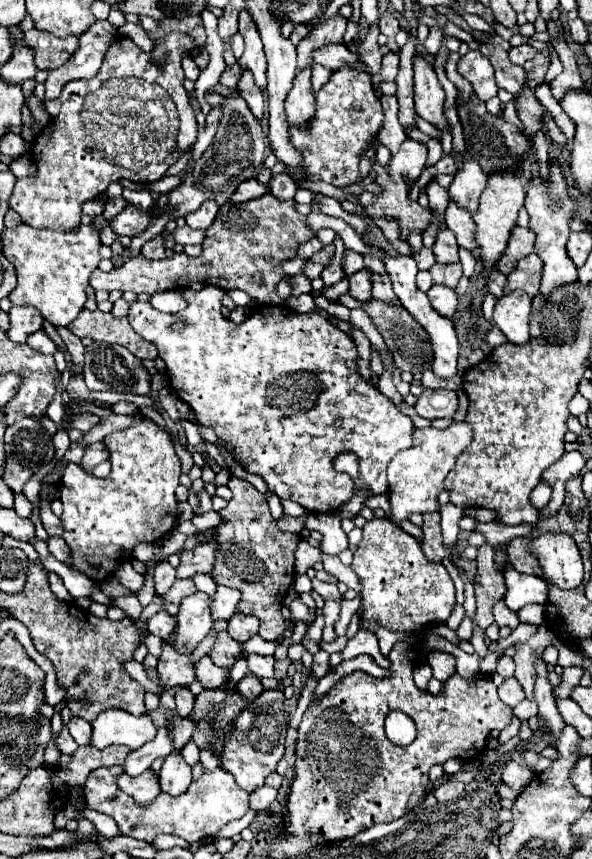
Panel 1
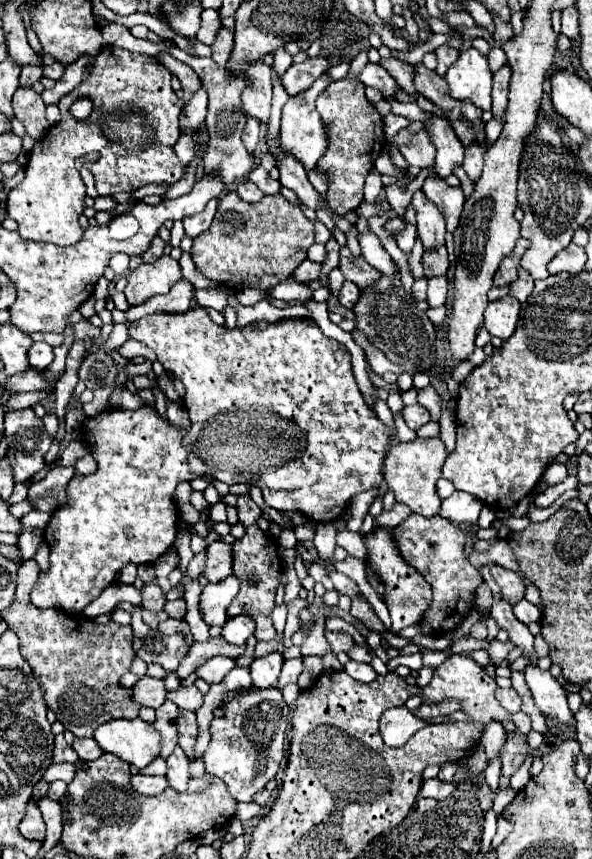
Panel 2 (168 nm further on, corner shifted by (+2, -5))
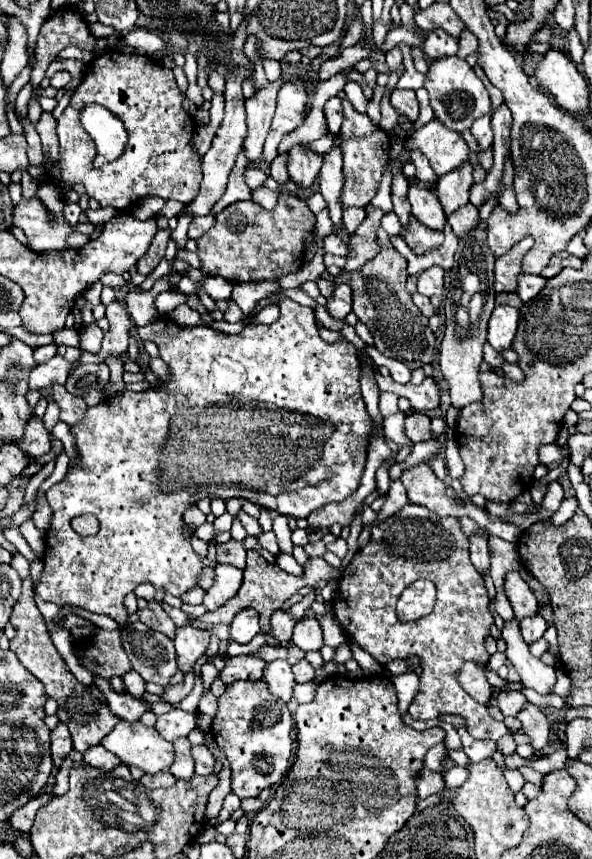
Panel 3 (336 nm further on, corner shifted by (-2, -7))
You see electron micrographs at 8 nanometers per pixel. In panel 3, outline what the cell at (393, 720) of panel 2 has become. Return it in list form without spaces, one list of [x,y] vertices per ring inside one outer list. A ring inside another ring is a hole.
[[[402,673],[392,677],[392,683],[396,685],[396,691],[398,691],[398,711],[404,717],[414,695],[420,689],[420,677],[416,673]]]

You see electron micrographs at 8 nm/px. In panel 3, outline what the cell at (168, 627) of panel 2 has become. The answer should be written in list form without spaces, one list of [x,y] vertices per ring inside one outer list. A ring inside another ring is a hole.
[[[184,625],[176,627],[174,635],[174,645],[176,645],[176,655],[178,655],[178,669],[180,671],[190,671],[200,657],[204,657],[208,649],[208,639],[210,635],[204,629]]]

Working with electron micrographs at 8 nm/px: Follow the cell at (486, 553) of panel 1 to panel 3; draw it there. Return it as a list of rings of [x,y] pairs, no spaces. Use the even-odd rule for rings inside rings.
[[[512,571],[512,573],[506,575],[504,591],[506,591],[506,597],[510,599],[510,603],[514,607],[516,619],[522,619],[522,617],[528,617],[528,615],[536,615],[538,601],[536,601],[534,593],[530,591],[528,583],[520,577],[518,571]]]

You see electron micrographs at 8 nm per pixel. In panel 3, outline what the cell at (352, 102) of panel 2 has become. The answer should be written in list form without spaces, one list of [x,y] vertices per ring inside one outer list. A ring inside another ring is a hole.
[[[348,97],[342,99],[344,107],[344,123],[340,127],[340,147],[344,155],[344,187],[342,187],[342,209],[348,207],[366,207],[372,197],[378,191],[382,169],[388,165],[388,155],[390,155],[390,137],[382,127],[372,123],[372,119],[366,113],[358,113]]]

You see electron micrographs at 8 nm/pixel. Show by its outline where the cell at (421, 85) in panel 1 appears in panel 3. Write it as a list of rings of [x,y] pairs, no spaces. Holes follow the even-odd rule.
[[[464,163],[450,171],[448,175],[442,175],[436,183],[436,195],[444,207],[444,213],[452,213],[458,207],[468,203],[468,189],[472,187],[472,165]]]

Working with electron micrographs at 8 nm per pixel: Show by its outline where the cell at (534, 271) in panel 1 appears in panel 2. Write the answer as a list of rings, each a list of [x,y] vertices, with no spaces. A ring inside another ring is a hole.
[[[520,269],[518,279],[510,285],[510,295],[512,295],[514,299],[518,299],[520,303],[524,303],[524,301],[528,299],[528,295],[532,293],[532,289],[534,289],[534,279],[530,277],[528,271]]]

